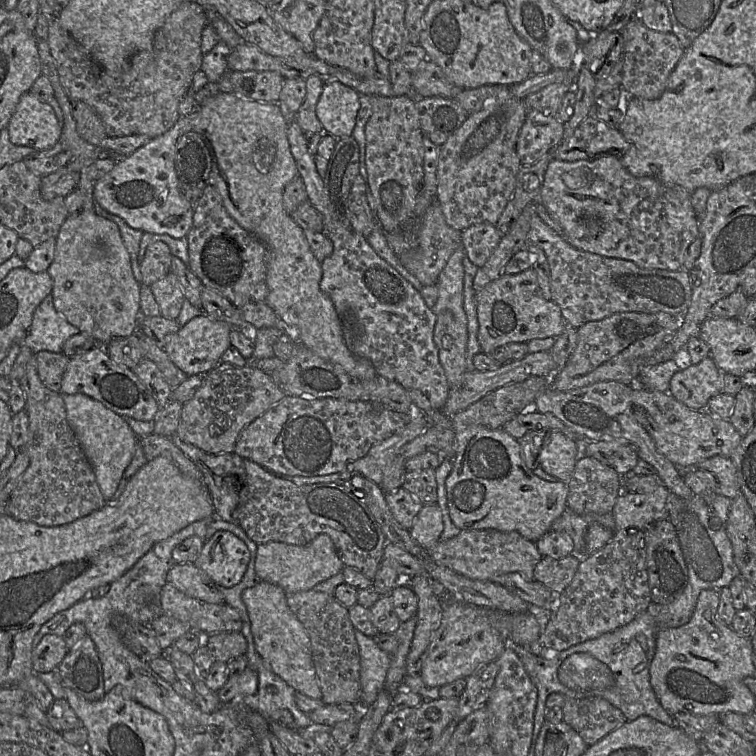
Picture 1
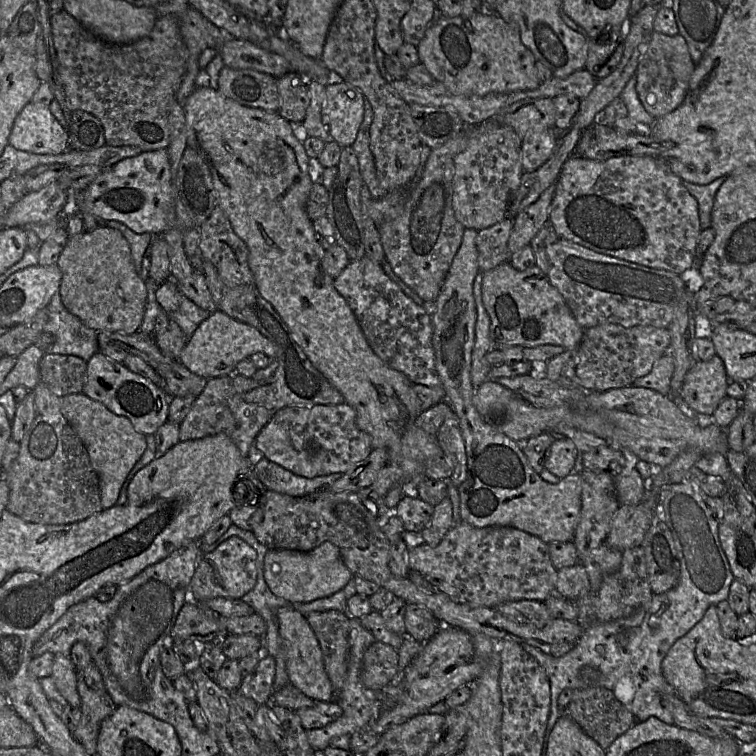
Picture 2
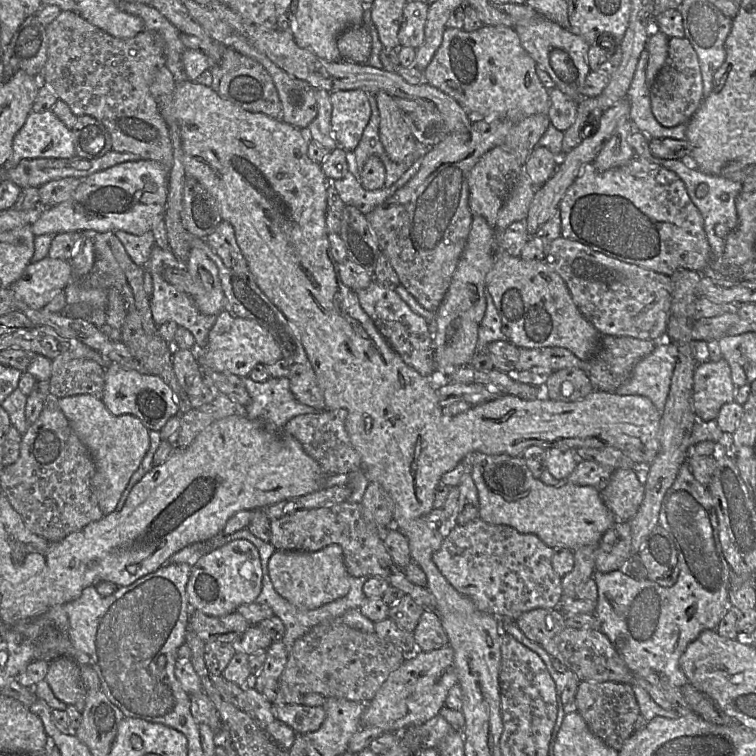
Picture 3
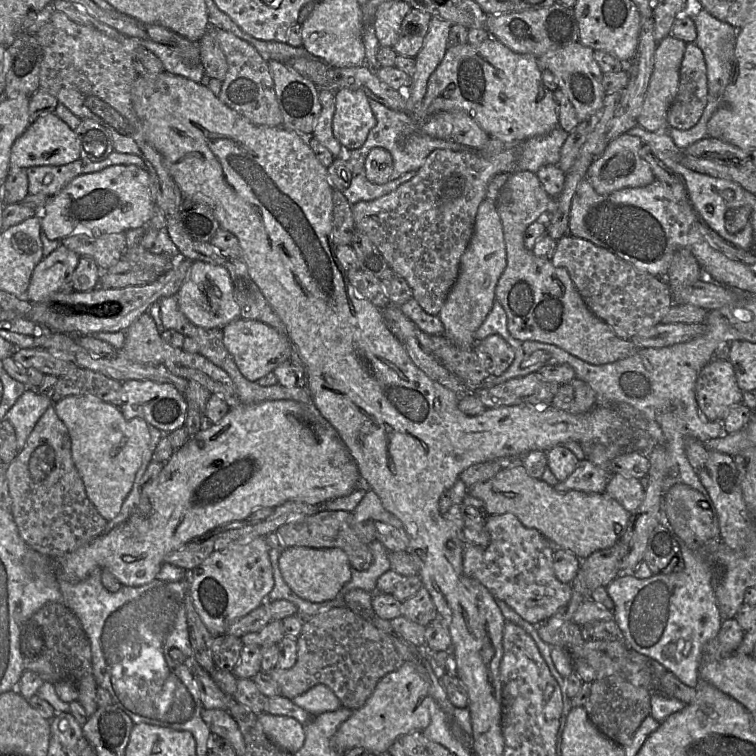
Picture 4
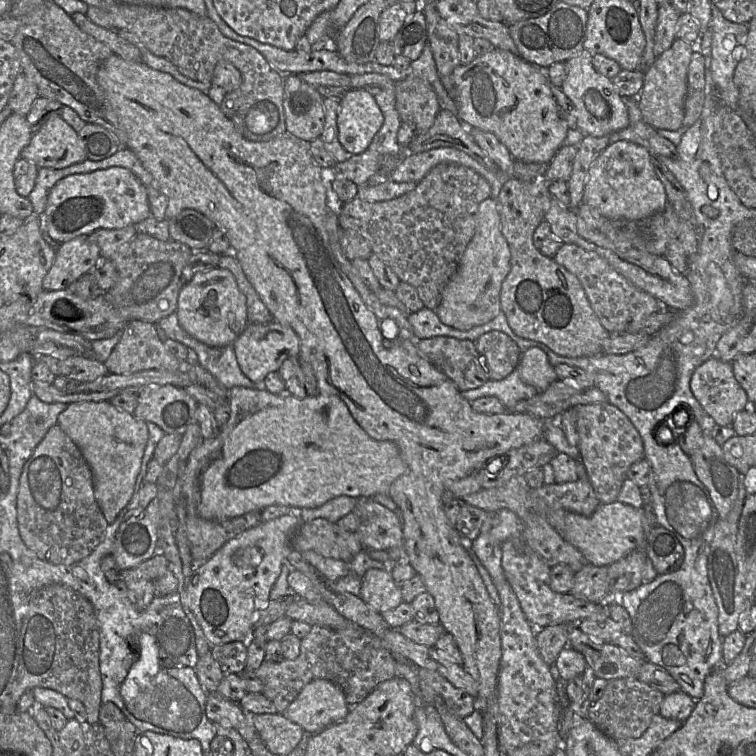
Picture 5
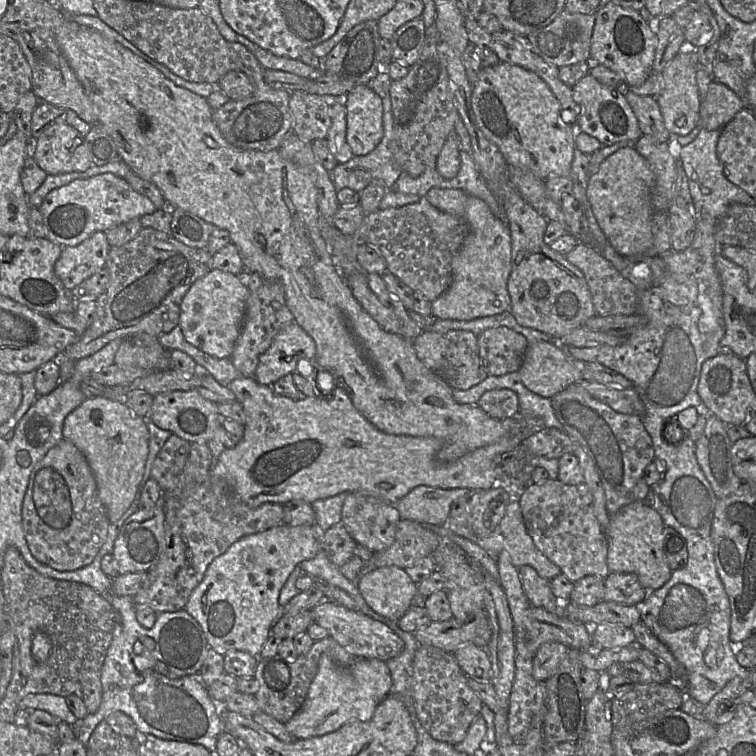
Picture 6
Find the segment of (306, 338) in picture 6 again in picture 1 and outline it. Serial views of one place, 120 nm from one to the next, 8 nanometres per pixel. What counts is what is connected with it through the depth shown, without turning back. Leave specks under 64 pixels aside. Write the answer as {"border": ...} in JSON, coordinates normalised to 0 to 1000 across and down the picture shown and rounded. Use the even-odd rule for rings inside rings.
{"border":[[[272,415],[261,418],[218,447],[216,463],[226,478],[249,497],[271,496],[292,480],[294,468],[306,458],[304,439],[308,433]]]}

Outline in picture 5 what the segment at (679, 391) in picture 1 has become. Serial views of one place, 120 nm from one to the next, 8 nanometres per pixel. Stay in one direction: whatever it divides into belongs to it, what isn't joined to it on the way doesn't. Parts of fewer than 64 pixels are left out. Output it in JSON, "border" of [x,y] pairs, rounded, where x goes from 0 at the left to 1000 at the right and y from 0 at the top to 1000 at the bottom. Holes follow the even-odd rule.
{"border":[[[947,470],[925,483],[913,504],[913,513],[933,546],[950,562],[967,562],[972,548],[993,537],[985,516],[971,499],[966,479],[955,478]]]}

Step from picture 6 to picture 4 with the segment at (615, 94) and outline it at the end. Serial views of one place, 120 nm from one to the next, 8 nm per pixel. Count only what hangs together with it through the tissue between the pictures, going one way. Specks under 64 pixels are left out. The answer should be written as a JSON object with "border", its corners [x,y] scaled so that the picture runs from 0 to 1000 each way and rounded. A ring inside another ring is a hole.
{"border":[[[766,54],[728,66],[710,77],[717,91],[725,91],[733,101],[738,116],[757,136],[765,163],[779,159],[782,152],[798,139],[802,123],[796,114],[798,97],[786,79],[786,66]]]}

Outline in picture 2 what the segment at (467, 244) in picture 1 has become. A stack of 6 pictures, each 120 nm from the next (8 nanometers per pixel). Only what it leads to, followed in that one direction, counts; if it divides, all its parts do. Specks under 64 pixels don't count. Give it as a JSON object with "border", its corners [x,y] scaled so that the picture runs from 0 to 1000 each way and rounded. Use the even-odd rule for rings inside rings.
{"border":[[[671,286],[663,294],[632,306],[630,328],[636,360],[647,358],[665,347],[675,345],[677,336],[672,328],[672,319],[679,298],[680,288]]]}

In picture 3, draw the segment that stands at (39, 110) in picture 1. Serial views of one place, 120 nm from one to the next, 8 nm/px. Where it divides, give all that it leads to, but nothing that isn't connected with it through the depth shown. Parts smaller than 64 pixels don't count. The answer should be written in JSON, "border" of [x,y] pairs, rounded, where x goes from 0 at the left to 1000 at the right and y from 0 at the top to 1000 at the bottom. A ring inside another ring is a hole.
{"border":[[[69,146],[41,147],[17,184],[15,208],[3,221],[15,225],[30,210],[95,209],[99,202],[95,172]]]}

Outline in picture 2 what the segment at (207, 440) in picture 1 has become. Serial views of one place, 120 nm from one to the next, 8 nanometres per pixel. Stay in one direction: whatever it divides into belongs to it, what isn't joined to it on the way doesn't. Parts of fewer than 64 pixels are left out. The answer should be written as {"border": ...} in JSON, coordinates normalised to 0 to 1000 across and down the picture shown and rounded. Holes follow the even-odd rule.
{"border":[[[307,496],[276,500],[270,516],[238,561],[237,583],[266,581],[295,573],[312,587],[320,602],[327,603],[340,574],[362,545],[349,537],[324,530],[308,511]]]}

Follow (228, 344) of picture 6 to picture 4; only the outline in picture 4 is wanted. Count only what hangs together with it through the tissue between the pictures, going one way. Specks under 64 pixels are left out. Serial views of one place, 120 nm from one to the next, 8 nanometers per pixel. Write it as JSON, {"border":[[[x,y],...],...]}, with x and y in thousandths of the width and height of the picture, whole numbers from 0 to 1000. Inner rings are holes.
{"border":[[[255,345],[233,389],[239,413],[257,430],[270,434],[295,435],[317,421],[317,407],[310,396],[308,377],[300,356],[267,345]]]}

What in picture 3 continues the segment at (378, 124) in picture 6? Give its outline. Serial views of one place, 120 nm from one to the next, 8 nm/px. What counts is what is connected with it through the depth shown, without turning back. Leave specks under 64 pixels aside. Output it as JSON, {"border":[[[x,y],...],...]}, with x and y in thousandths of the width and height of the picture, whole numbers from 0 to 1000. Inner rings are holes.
{"border":[[[478,118],[442,120],[437,122],[437,134],[442,183],[455,198],[467,200],[491,153],[487,123]]]}

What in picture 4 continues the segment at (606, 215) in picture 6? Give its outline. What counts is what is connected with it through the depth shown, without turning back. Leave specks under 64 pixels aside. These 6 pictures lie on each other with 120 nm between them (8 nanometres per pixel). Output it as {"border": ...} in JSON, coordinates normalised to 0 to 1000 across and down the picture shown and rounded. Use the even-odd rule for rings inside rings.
{"border":[[[829,176],[821,177],[806,188],[779,220],[774,237],[795,258],[804,258],[825,249],[851,247],[861,243],[866,235],[858,217],[847,206],[851,192],[845,181]]]}

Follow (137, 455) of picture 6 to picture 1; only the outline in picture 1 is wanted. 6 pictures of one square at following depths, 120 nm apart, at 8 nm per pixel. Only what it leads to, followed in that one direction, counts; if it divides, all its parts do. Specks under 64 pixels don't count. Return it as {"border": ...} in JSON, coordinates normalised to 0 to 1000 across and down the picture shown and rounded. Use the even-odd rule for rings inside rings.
{"border":[[[110,520],[82,521],[90,558],[120,615],[140,664],[152,653],[179,599],[184,578],[165,554]]]}

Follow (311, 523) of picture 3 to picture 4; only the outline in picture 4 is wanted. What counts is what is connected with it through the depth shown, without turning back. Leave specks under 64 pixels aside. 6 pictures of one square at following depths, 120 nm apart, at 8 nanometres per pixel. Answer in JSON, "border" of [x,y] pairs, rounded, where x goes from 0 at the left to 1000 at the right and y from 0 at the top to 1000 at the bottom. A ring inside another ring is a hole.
{"border":[[[426,675],[411,681],[389,685],[370,696],[365,705],[381,725],[450,725],[459,734],[466,753],[483,755],[489,750],[493,735],[487,721],[480,718],[466,700],[466,684],[466,677]]]}

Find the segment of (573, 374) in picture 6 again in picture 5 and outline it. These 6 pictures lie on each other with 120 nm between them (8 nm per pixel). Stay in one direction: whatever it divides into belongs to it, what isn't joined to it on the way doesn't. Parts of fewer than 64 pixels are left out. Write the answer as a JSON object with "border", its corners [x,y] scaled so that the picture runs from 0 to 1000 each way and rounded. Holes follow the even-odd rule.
{"border":[[[712,459],[700,460],[690,468],[687,496],[693,507],[705,511],[712,519],[721,517],[738,503],[724,468]]]}

